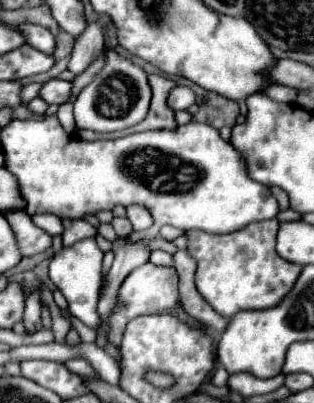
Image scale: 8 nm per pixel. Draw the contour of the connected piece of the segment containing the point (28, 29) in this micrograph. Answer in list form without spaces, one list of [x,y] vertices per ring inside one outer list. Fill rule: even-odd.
[[[32,23],[18,25],[18,29],[26,35],[26,43],[28,45],[40,49],[46,55],[54,55],[54,51],[56,51],[56,39],[54,39],[54,35],[50,35],[48,29],[44,29],[40,25],[32,25]]]

